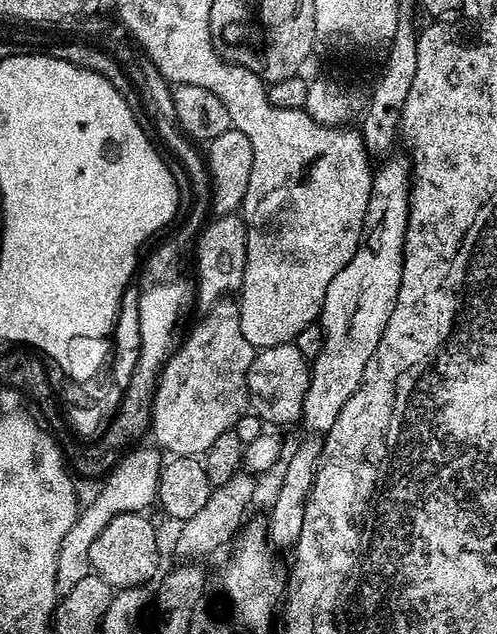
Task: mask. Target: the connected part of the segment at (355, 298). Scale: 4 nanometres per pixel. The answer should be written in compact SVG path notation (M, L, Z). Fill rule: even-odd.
M407 158L383 160L381 167L375 168L370 189L370 201L364 218L364 235L360 239L354 257L350 257L348 264L330 281L326 289L324 304L320 310L318 320L320 328L324 330L322 353L311 360L311 375L309 389L302 405L302 423L309 427L309 432L326 433L338 421L338 413L342 413L342 405L350 401L350 397L358 389L362 381L362 373L366 365L374 357L378 349L378 341L382 341L382 333L390 321L390 313L394 313L394 305L398 301L398 289L402 281L404 268L404 239L408 236L408 204L410 202L410 163Z

